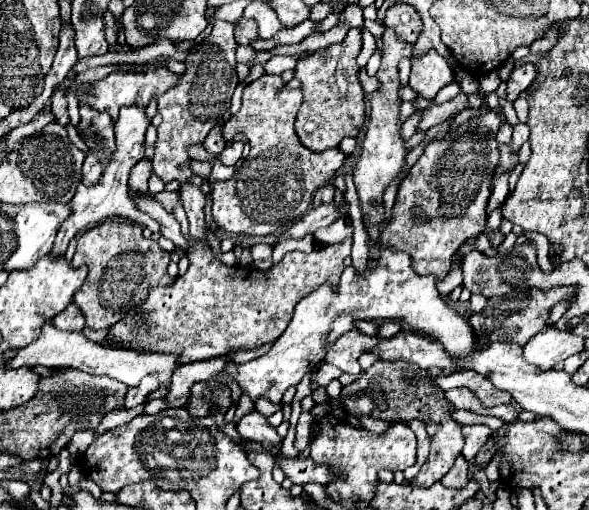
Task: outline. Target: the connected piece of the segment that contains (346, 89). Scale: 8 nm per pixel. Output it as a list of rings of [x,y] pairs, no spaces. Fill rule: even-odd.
[[[351,28],[341,44],[313,52],[309,58],[299,60],[293,70],[303,90],[303,108],[299,114],[301,120],[295,122],[295,130],[303,146],[313,152],[335,148],[345,136],[357,136],[365,122],[365,92],[357,80],[359,66],[355,62],[359,50],[361,32]]]

